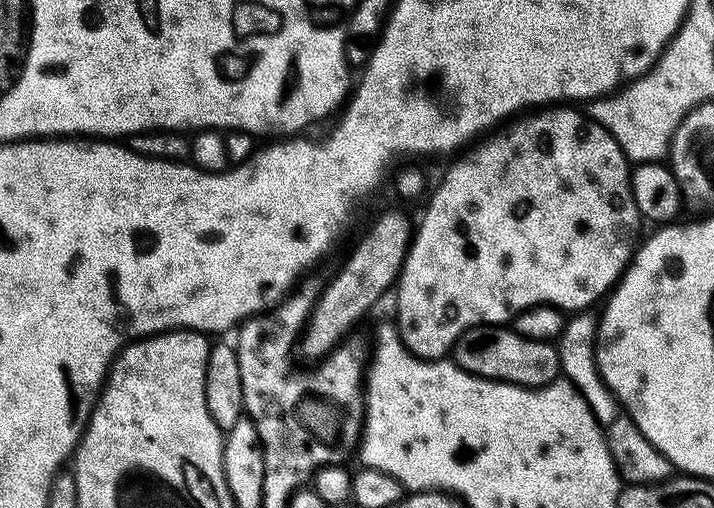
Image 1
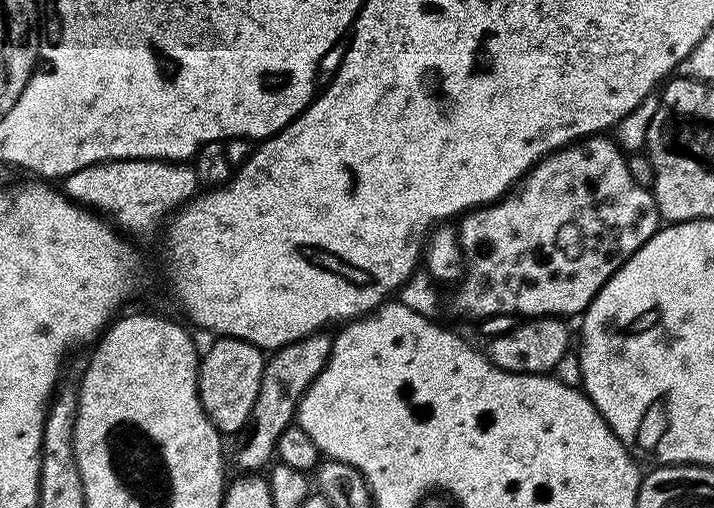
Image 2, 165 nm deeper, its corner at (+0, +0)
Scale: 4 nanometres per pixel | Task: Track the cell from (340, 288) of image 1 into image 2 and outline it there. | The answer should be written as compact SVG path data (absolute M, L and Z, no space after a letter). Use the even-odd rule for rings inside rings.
M321 330L312 336L304 336L285 348L275 349L267 357L262 374L262 386L258 388L258 402L254 402L252 417L248 419L248 423L238 436L240 445L236 448L236 464L241 468L241 473L259 473L259 468L273 459L279 435L294 424L300 399L304 397L314 378L318 378L318 374L330 358L333 337L327 336L328 334L327 331Z

